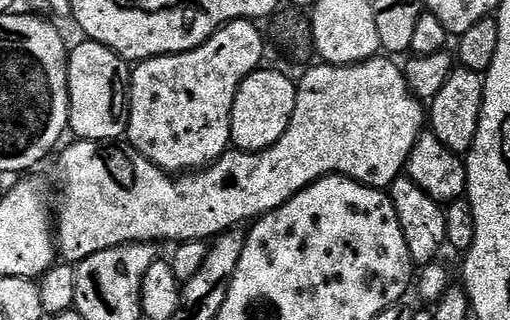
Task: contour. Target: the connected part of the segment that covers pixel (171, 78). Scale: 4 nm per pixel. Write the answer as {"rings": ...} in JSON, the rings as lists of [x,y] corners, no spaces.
{"rings":[[[232,20],[224,24],[207,42],[189,52],[173,56],[156,56],[142,60],[129,77],[129,111],[127,113],[127,142],[143,158],[170,174],[204,170],[224,156],[231,148],[231,106],[235,94],[251,73],[262,67],[265,40],[256,23],[251,20]]]}

